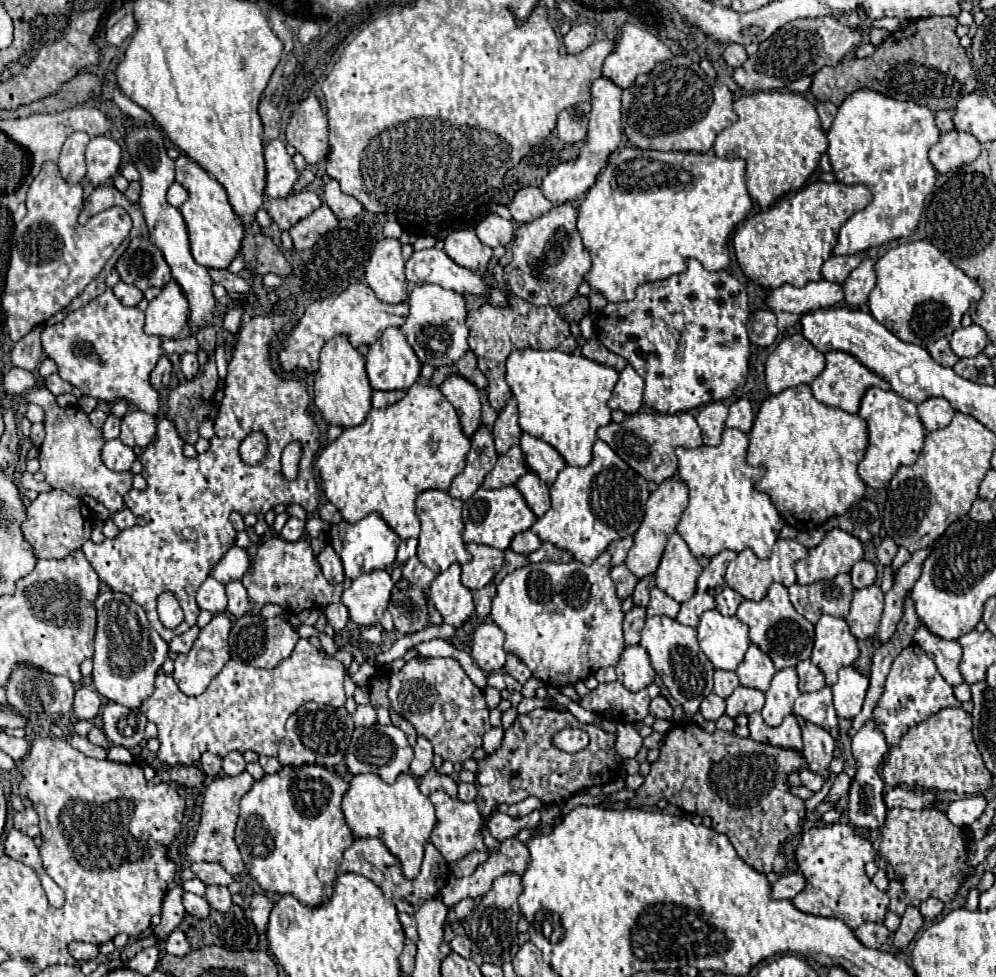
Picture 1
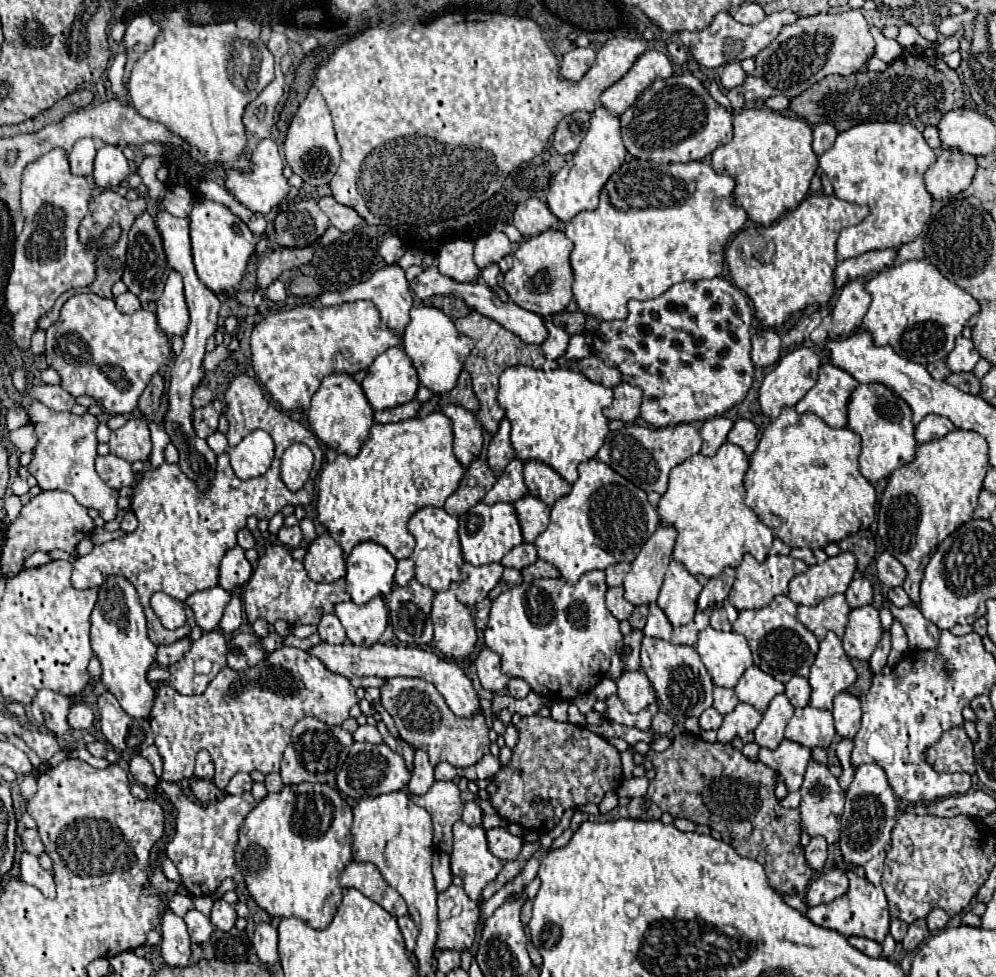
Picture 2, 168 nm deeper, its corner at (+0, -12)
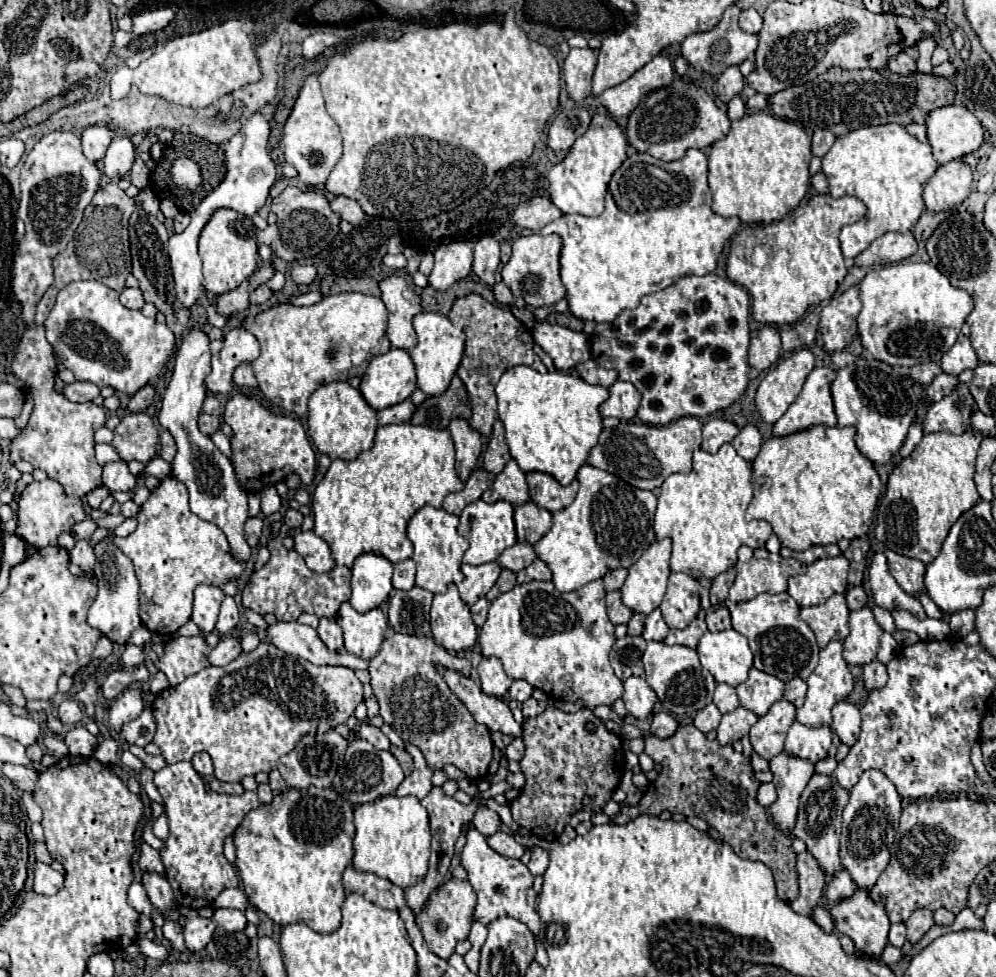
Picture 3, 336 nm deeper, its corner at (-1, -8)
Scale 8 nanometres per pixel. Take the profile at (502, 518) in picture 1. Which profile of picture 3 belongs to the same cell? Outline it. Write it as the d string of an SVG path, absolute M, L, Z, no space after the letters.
M481 499L469 503L463 513L461 513L461 523L457 529L467 541L469 549L465 551L463 563L469 565L483 565L489 561L495 561L505 549L517 543L515 535L515 523L513 523L513 505L509 501L495 501L495 503L485 503Z

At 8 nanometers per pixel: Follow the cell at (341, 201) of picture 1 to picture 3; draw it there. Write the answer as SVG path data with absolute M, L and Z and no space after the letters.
M341 195L333 197L333 199L329 199L329 205L331 205L333 213L337 213L341 219L349 221L351 225L357 225L365 217L365 213L359 207L359 203L349 199L349 197L341 197Z

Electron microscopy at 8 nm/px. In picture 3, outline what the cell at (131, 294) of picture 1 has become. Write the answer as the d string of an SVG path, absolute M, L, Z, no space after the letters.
M123 289L121 293L121 303L127 307L127 309L143 309L143 295L139 289Z

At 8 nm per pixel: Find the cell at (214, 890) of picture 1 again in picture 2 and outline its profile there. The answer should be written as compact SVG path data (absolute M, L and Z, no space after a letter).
M218 899L212 907L212 913L210 913L210 921L214 927L222 929L222 931L230 931L236 923L236 911L232 905L228 905L224 899Z

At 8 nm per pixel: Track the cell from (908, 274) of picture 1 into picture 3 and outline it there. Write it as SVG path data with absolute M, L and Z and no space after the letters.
M893 263L881 269L873 269L865 275L859 289L861 289L859 297L863 309L857 317L857 325L859 325L863 347L875 359L893 367L913 367L917 363L929 363L929 361L939 363L941 357L957 341L967 315L973 311L971 295L963 289L953 287L949 279L941 275L937 267L931 263Z

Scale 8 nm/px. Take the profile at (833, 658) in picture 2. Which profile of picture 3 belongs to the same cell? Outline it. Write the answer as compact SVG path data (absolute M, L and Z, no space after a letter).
M831 639L829 645L825 649L821 649L819 665L815 667L815 671L807 679L809 691L807 691L807 697L805 697L805 705L801 709L797 709L797 721L799 723L811 725L811 727L829 725L831 723L831 707L851 693L851 689L853 689L853 675L849 671L849 665L845 663L841 651L843 651L843 645L837 639Z

